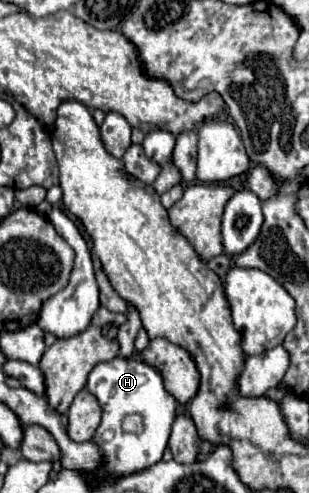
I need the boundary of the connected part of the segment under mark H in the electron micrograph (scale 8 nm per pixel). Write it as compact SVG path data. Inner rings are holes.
M116 356L108 362L100 362L88 376L86 388L98 398L104 414L96 430L94 442L104 448L104 466L100 476L128 474L128 470L142 470L162 458L168 444L168 436L176 418L176 400L166 392L162 376L140 358ZM128 414L142 414L142 434L122 430L122 420Z

